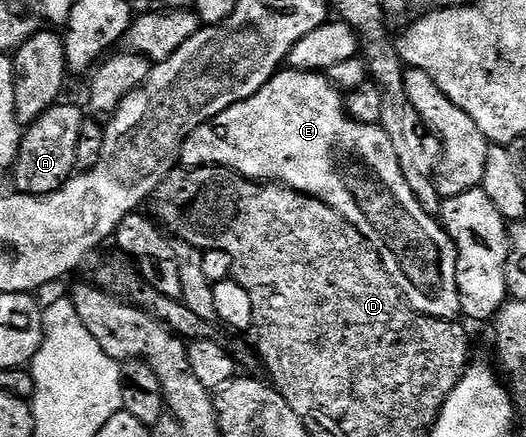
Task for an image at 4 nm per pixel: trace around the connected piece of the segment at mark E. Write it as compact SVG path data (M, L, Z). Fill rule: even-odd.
M296 68L276 72L268 84L257 90L257 94L229 106L229 110L197 126L197 130L193 130L193 134L183 142L179 158L184 168L230 168L248 180L283 184L325 202L371 243L389 278L415 311L434 320L455 322L460 319L455 244L442 223L426 213L409 190L390 136L379 124L362 124L354 120L347 113L344 93L324 73L299 72Z

